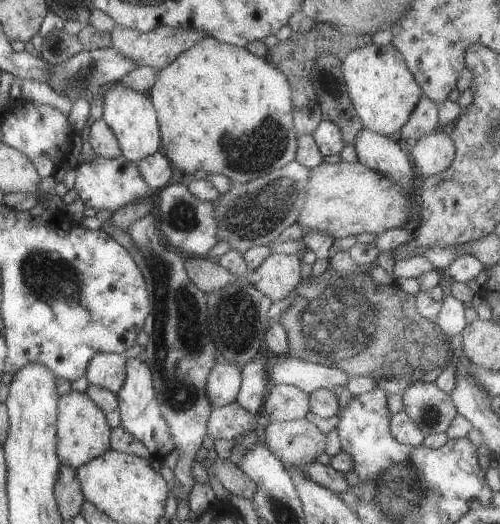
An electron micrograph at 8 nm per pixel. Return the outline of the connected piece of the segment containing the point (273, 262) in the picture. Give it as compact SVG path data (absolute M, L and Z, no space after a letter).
M272 253L250 272L247 281L273 301L283 300L303 279L301 266L300 254Z

